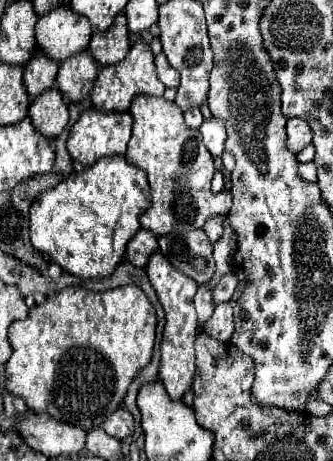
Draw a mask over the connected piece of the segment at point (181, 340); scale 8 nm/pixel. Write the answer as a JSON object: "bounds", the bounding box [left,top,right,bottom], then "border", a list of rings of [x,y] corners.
{"bounds":[146,250,198,400],"border":[[[156,250],[156,254],[152,254],[152,258],[148,260],[146,266],[146,274],[158,294],[160,304],[164,306],[166,312],[166,326],[164,326],[164,334],[162,334],[162,342],[160,342],[160,382],[166,386],[166,392],[172,400],[180,400],[184,396],[184,392],[190,388],[192,380],[194,380],[194,340],[196,340],[196,310],[194,310],[194,296],[198,290],[198,284],[192,282],[192,278],[188,278],[184,272],[176,270],[162,254],[160,250]]]}

